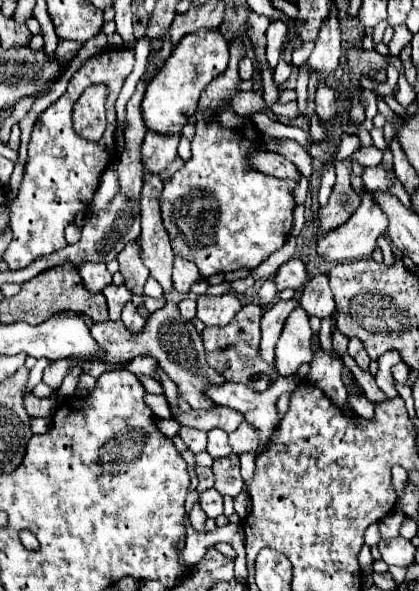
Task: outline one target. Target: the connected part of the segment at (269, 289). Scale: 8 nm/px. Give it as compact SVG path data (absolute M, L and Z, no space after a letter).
M267 279L267 281L263 281L261 283L261 289L259 289L259 293L257 293L257 297L259 297L259 307L265 311L265 307L269 307L269 303L273 301L273 297L275 297L275 285L273 285L273 281L271 279Z

